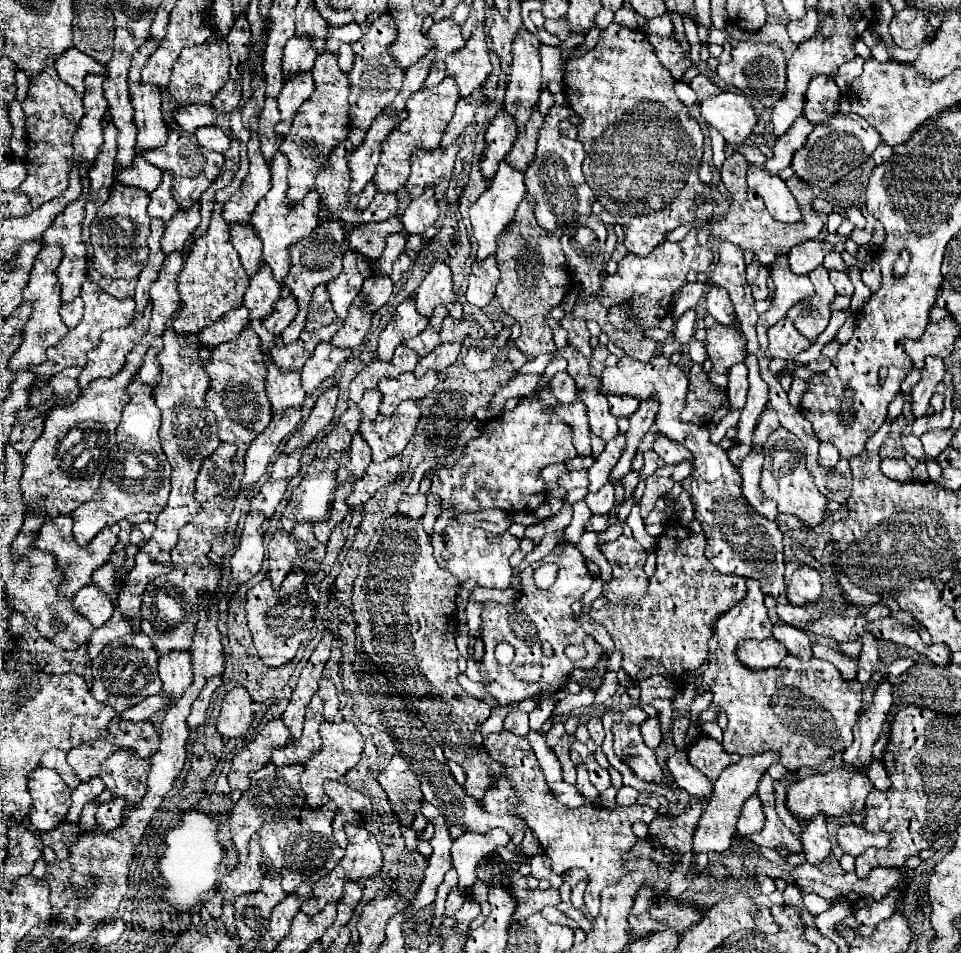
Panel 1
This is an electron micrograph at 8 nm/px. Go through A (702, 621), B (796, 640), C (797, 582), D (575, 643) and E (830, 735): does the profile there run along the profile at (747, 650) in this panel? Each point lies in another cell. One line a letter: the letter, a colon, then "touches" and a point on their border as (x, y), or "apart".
A: apart
B: touches (781, 642)
C: apart
D: apart
E: touches (749, 667)

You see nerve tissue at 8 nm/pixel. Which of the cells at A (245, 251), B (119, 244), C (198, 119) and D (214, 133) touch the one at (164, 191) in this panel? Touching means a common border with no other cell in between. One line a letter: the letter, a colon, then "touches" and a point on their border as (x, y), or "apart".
A: apart
B: touches (147, 207)
C: apart
D: apart

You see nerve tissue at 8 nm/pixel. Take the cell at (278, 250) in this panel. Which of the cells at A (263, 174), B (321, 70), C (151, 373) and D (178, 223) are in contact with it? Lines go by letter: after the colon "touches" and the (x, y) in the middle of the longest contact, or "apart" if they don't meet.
A: touches (263, 195)
B: touches (287, 182)
C: apart
D: apart

